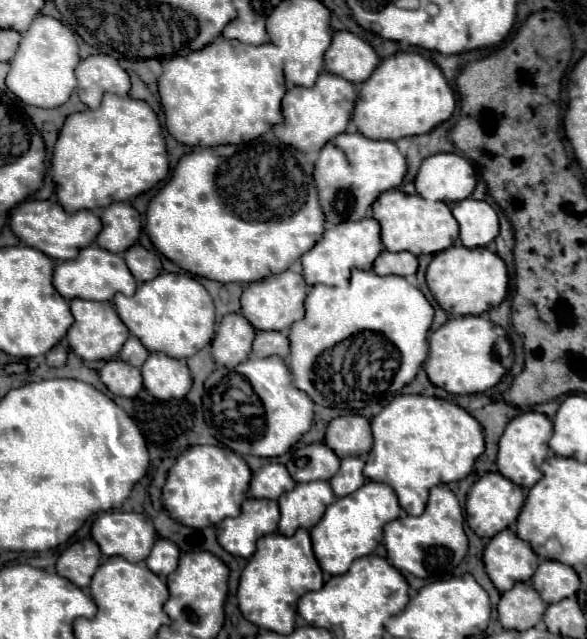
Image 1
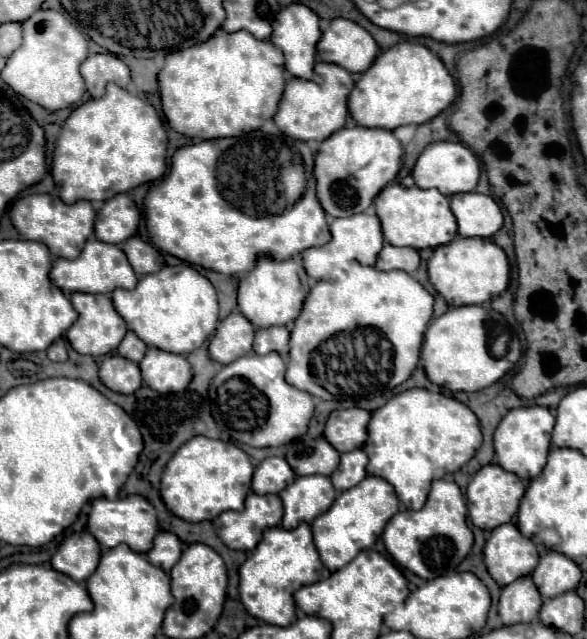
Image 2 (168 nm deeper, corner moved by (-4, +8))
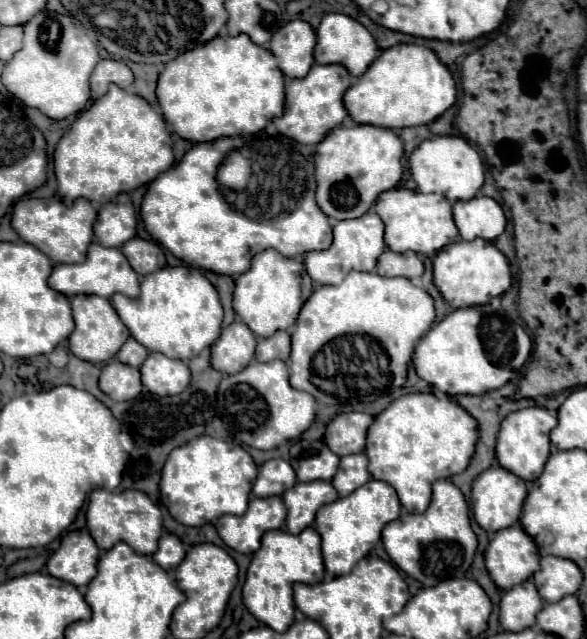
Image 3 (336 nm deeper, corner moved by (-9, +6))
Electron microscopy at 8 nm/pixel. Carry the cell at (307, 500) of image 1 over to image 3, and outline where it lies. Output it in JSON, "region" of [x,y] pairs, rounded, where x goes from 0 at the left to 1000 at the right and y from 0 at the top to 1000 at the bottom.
{"region":[[[532,753],[532,756],[504,756],[480,775],[480,781],[491,797],[487,828],[508,837],[514,828],[535,818],[538,800],[549,790],[576,781],[576,772],[562,759],[562,753]]]}

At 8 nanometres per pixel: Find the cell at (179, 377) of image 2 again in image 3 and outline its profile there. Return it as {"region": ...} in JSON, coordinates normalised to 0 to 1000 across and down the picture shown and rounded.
{"region":[[[252,552],[239,574],[242,603],[273,621],[303,618],[324,603],[324,577],[307,562],[290,562],[276,552]]]}

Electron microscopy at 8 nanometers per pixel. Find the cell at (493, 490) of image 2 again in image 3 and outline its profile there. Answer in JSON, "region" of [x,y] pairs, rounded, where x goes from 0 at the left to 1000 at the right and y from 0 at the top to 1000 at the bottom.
{"region":[[[835,731],[821,743],[814,743],[804,756],[807,812],[825,831],[835,831],[835,834],[872,825],[886,809],[893,778],[896,778],[896,759],[889,750],[882,750],[879,743],[872,743],[855,731]]]}

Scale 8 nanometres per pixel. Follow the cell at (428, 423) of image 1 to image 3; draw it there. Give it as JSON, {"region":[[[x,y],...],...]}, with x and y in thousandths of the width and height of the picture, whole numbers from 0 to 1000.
{"region":[[[698,615],[685,618],[675,628],[668,628],[630,665],[627,687],[624,687],[624,715],[627,715],[627,737],[637,750],[658,753],[668,759],[685,784],[685,790],[698,803],[722,803],[733,790],[733,759],[743,750],[767,750],[770,743],[787,740],[804,712],[811,696],[814,678],[811,678],[811,659],[807,653],[787,640],[770,624],[746,624],[736,615]]]}

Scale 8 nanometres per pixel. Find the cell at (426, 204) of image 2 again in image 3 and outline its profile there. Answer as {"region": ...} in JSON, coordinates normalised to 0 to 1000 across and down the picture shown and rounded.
{"region":[[[664,296],[644,308],[637,327],[658,352],[658,383],[675,396],[705,393],[726,402],[739,402],[756,383],[777,380],[784,374],[770,343],[770,321],[750,302],[722,305],[698,296]]]}

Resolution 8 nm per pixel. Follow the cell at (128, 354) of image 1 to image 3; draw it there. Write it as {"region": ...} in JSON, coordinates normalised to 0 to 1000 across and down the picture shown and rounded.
{"region":[[[218,531],[215,540],[208,540],[208,546],[201,549],[201,565],[215,568],[215,571],[225,571],[225,574],[239,574],[242,565],[252,559],[252,549],[232,534],[232,531]]]}

